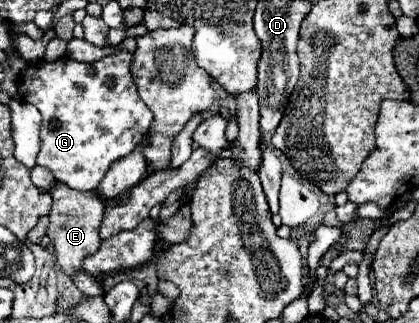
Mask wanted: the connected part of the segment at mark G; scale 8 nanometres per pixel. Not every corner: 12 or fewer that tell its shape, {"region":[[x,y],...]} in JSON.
{"region":[[126,50],[32,62],[38,166],[96,190],[154,116]]}

